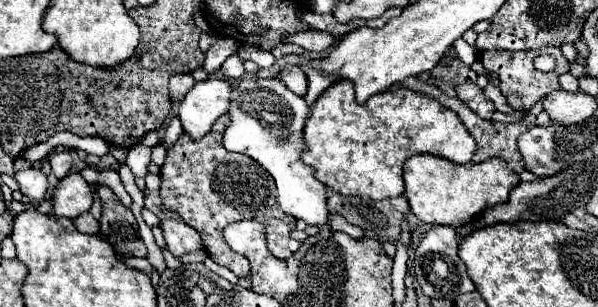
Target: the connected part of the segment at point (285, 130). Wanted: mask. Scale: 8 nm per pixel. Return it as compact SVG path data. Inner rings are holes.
M278 75L268 79L244 77L234 87L234 101L230 101L232 125L228 125L224 131L222 145L228 151L252 157L272 175L278 187L280 209L286 215L302 219L306 225L324 227L330 223L326 185L320 183L312 175L312 169L300 161L300 151L304 149L302 129L308 115L310 107L306 105L304 97L298 97L286 85L282 85Z

